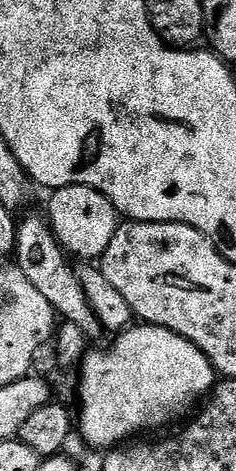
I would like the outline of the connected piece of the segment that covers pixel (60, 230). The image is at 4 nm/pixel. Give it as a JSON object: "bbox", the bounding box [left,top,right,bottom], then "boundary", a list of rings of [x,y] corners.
{"bbox":[49,186,121,260],"boundary":[[[67,186],[64,190],[54,191],[50,197],[49,221],[55,237],[68,255],[76,259],[83,258],[79,260],[102,259],[103,254],[111,247],[111,241],[121,225],[121,218],[115,205],[100,190],[88,186]]]}

